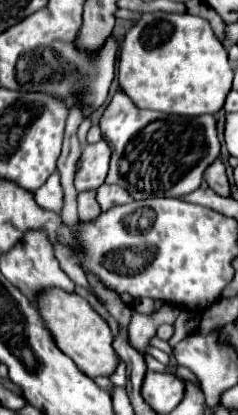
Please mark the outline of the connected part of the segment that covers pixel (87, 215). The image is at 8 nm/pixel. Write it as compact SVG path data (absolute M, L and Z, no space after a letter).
M96 191L78 195L78 213L80 213L80 221L82 223L90 223L90 221L94 221L102 213L100 205L96 201Z

